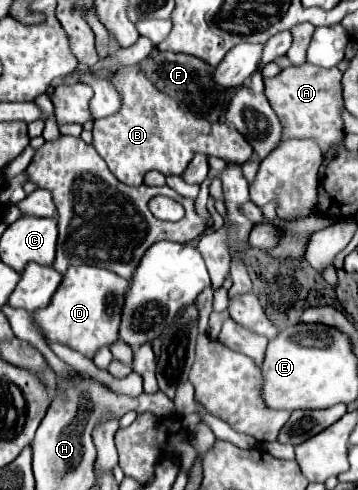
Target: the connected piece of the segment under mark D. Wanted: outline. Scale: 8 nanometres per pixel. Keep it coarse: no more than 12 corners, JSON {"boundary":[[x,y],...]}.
{"boundary":[[70,267],[32,317],[48,343],[94,359],[118,339],[128,281]]}

